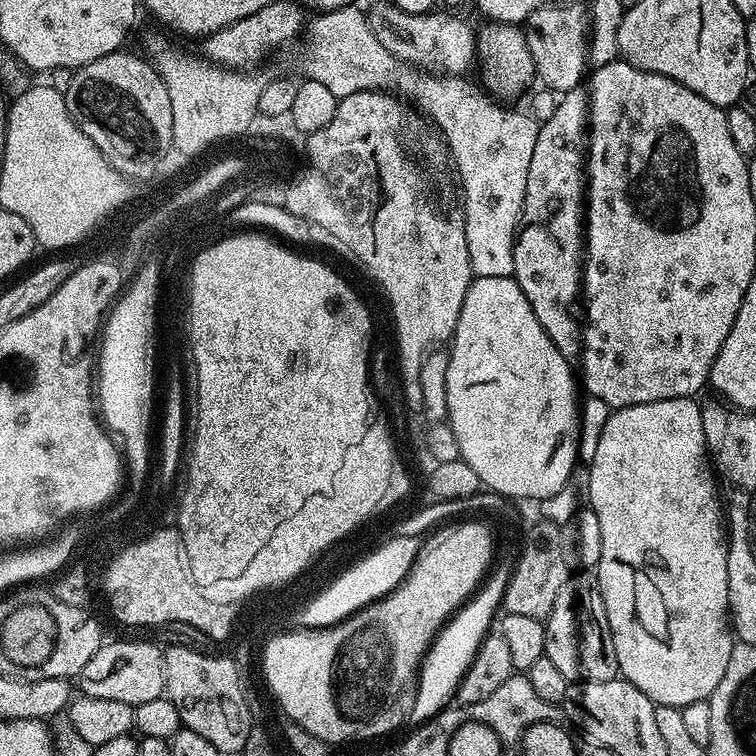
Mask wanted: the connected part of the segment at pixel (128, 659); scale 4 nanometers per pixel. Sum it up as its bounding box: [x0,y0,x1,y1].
[78,640,165,705]

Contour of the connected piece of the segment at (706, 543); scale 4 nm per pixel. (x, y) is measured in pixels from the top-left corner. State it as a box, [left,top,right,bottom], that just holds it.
[587,396,734,708]

